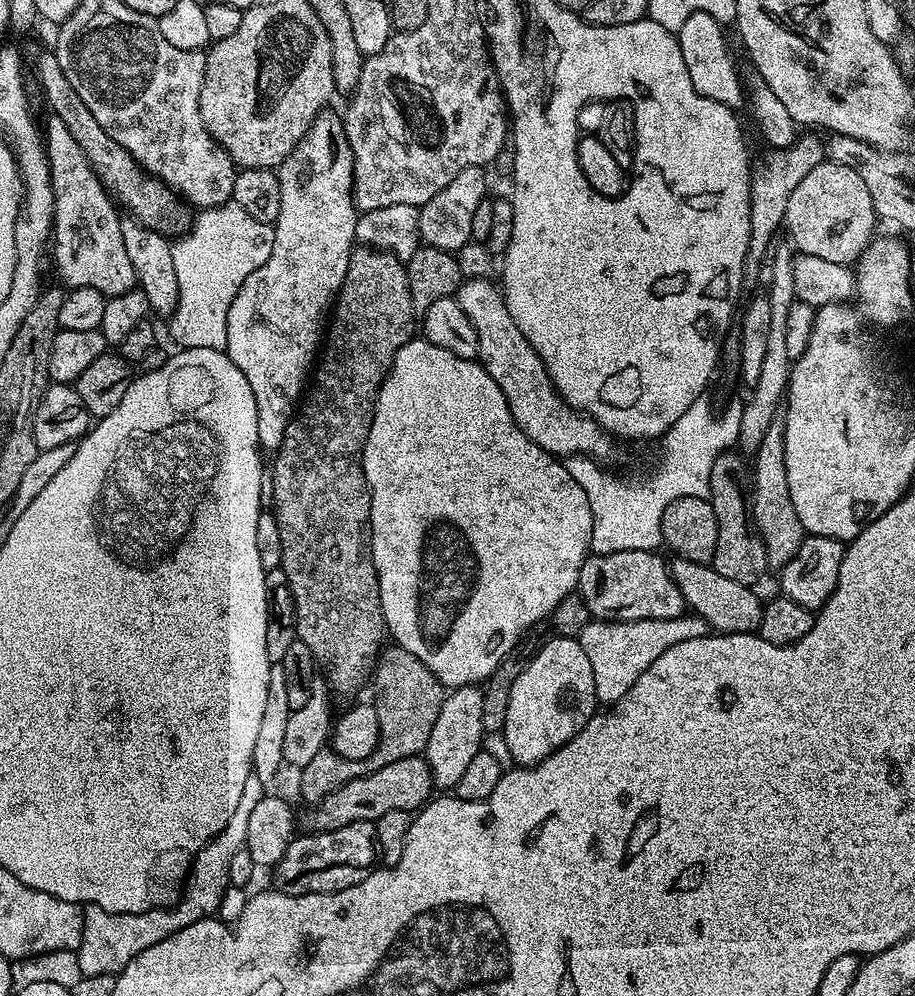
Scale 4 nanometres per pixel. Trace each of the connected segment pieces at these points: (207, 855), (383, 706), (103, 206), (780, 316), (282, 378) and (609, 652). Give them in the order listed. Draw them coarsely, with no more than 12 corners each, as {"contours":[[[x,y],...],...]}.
{"contours":[[[258,777],[198,850],[171,908],[83,905],[82,976],[116,976],[142,950],[215,917],[230,858],[265,794]],[[410,650],[376,664],[380,737],[365,760],[325,750],[299,769],[315,806],[356,776],[421,755],[446,689]],[[62,118],[42,124],[69,289],[137,287],[121,215]],[[777,243],[766,283],[770,339],[758,382],[743,401],[738,448],[755,454],[778,419],[794,361],[786,313],[794,249]],[[320,112],[281,162],[270,258],[226,351],[276,453],[357,243],[352,151]],[[703,618],[589,619],[578,637],[597,701],[614,706]]]}

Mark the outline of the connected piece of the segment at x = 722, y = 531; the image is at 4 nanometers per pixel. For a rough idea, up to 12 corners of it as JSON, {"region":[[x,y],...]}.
{"region":[[722,453],[710,470],[718,522],[711,567],[756,586],[769,571],[750,507],[750,464]]}

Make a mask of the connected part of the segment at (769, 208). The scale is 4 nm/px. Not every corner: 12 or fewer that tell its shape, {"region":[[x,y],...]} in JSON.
{"region":[[800,134],[767,154],[750,190],[744,288],[781,231],[794,186],[825,163],[826,144]]}

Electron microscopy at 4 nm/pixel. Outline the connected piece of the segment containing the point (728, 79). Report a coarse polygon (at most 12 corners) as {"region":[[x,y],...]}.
{"region":[[695,12],[678,39],[694,90],[740,110],[725,25]]}

